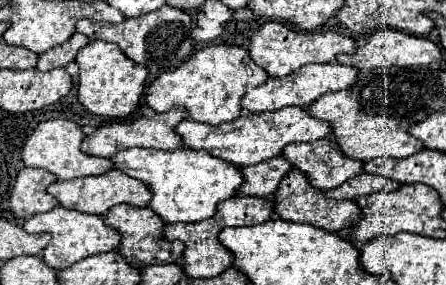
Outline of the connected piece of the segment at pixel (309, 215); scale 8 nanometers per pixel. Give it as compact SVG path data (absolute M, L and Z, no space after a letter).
M292 168L282 182L278 184L278 190L274 194L274 212L278 214L278 218L286 220L286 222L300 222L300 224L312 224L316 228L322 228L326 232L338 232L344 228L350 228L350 224L356 224L358 218L362 216L360 208L350 202L350 200L328 200L324 192L320 192L318 188L310 188L308 180L304 174L300 174L296 168Z

